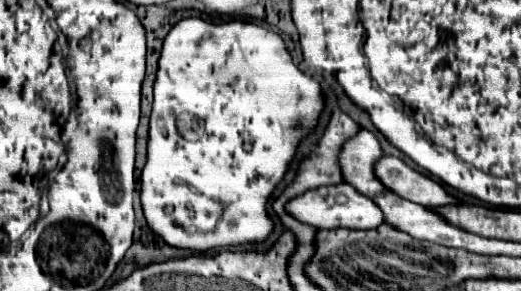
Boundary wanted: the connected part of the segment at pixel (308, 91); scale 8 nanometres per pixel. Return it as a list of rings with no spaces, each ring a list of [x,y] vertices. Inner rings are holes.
[[[187,17],[181,19],[165,37],[163,41],[163,49],[161,49],[161,57],[159,57],[159,69],[157,69],[157,79],[155,79],[155,95],[153,95],[153,113],[151,113],[151,123],[149,123],[149,141],[147,141],[147,163],[141,171],[141,207],[143,207],[143,215],[147,219],[149,229],[159,235],[167,245],[177,247],[177,249],[191,249],[191,251],[209,251],[209,249],[217,249],[217,247],[241,247],[241,245],[251,245],[251,243],[263,243],[267,241],[267,237],[273,233],[273,219],[267,213],[267,203],[271,193],[275,191],[275,187],[283,181],[283,177],[287,175],[293,157],[297,155],[299,143],[303,137],[313,135],[315,127],[319,125],[319,117],[323,113],[325,107],[325,97],[321,91],[321,85],[301,73],[297,69],[297,65],[293,63],[293,57],[289,55],[289,49],[285,45],[285,41],[271,29],[265,29],[261,25],[255,25],[251,21],[243,21],[243,19],[233,19],[227,23],[207,23],[199,17]],[[181,113],[191,113],[197,115],[199,119],[203,119],[203,135],[199,141],[191,143],[185,141],[179,133],[177,133],[177,119]]]

